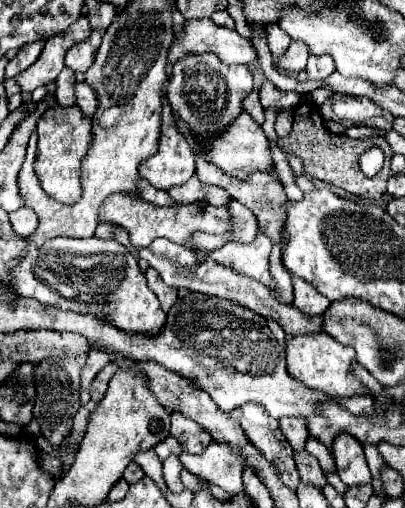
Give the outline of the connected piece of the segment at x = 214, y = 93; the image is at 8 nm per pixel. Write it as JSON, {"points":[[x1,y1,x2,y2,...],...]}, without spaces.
{"points":[[199,54,187,56,175,64,167,96,171,100,173,112,181,120,187,120,199,138,207,138,215,132,221,132,231,120,235,120,235,116,241,114,241,102,251,94,251,90,253,78,245,64,227,66,215,54]]}

